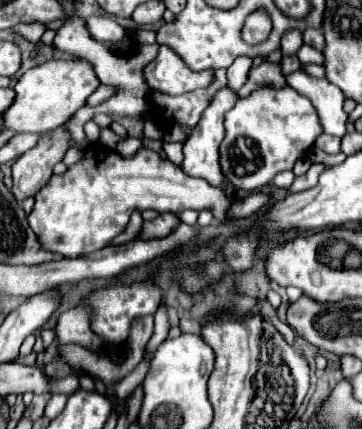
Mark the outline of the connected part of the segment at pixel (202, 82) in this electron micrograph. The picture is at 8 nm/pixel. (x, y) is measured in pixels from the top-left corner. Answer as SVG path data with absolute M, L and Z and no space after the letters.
M161 45L157 59L153 59L145 69L145 79L149 89L181 95L199 87L207 87L213 81L213 71L195 73L175 51L171 51L171 47Z

